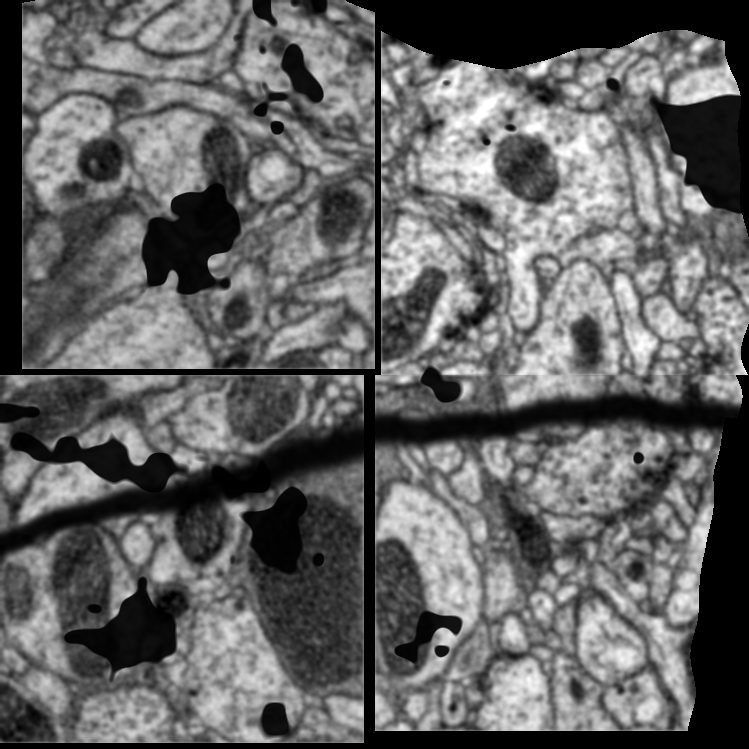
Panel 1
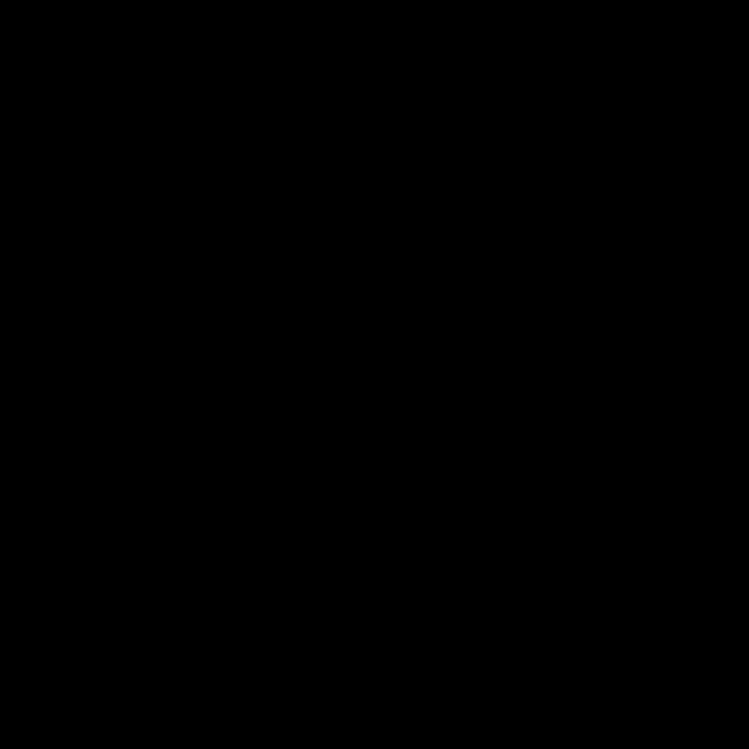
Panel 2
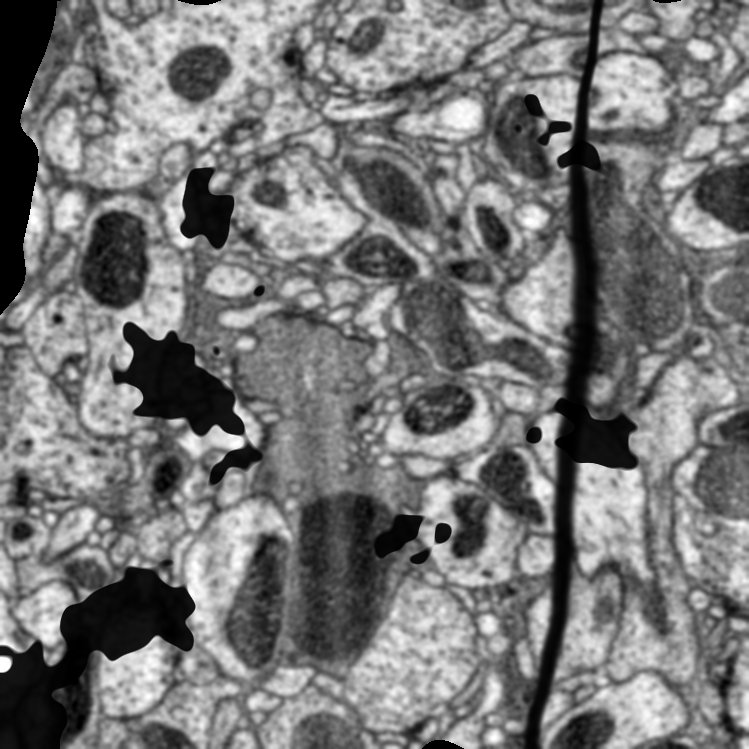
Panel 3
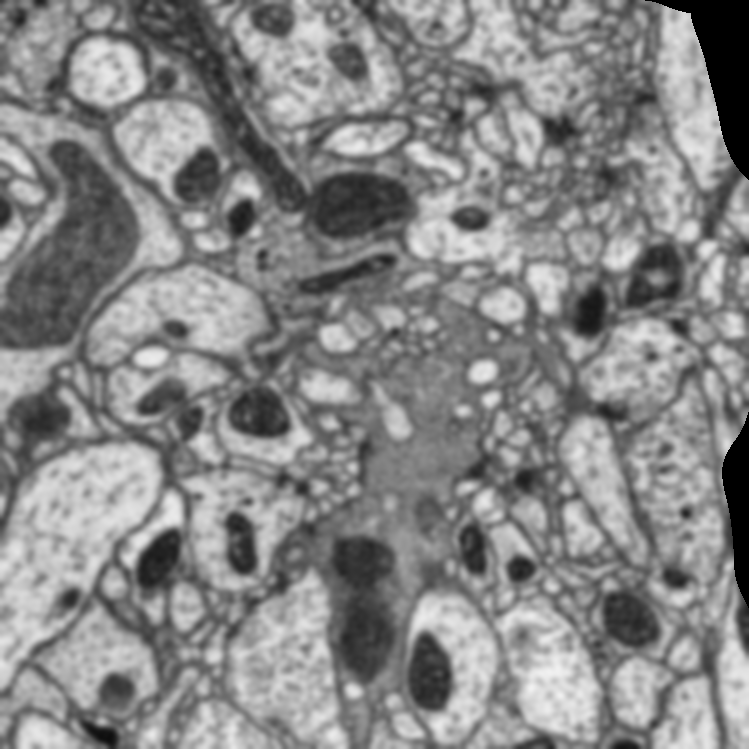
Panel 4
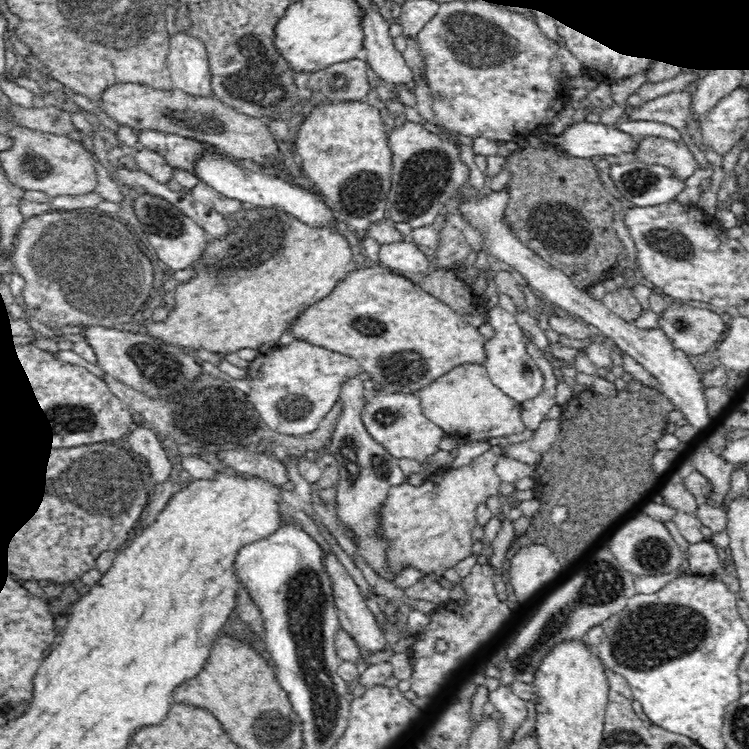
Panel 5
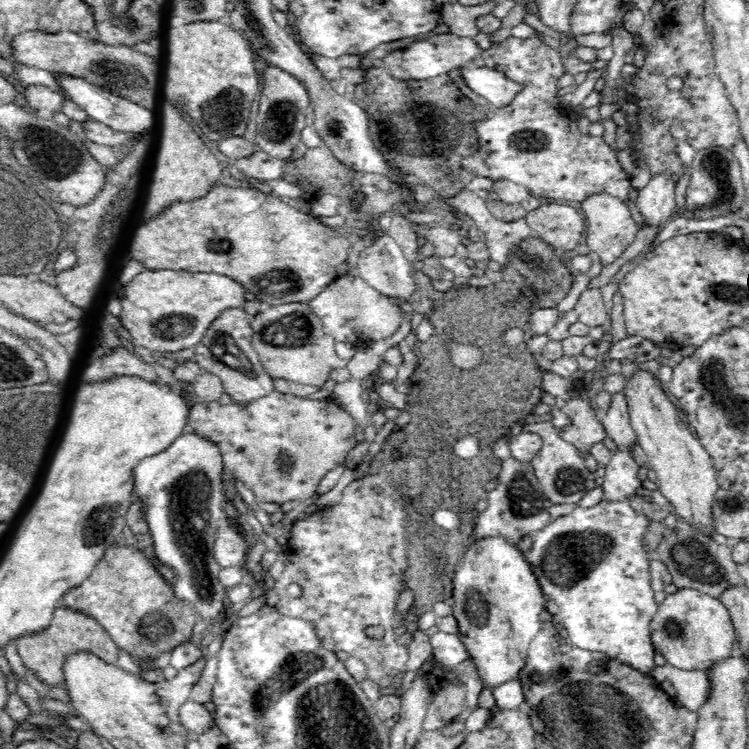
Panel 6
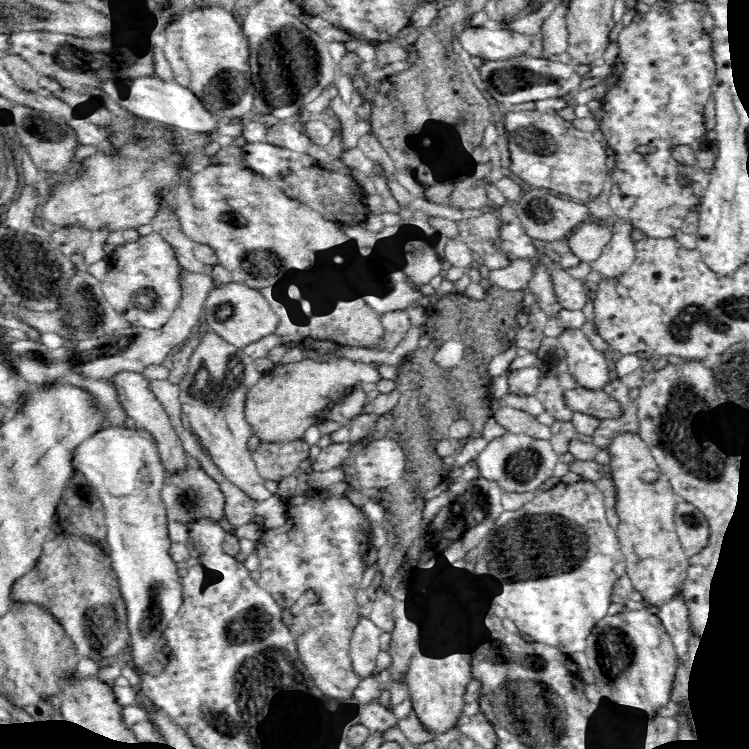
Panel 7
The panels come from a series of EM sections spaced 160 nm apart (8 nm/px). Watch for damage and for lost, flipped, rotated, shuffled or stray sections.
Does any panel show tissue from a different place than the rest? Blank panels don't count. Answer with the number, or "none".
none

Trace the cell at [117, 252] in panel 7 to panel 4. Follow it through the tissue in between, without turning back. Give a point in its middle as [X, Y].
[136, 398]

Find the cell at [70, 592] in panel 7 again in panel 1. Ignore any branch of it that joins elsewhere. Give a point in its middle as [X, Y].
[76, 606]

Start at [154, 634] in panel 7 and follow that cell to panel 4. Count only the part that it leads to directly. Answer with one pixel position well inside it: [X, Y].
[152, 555]

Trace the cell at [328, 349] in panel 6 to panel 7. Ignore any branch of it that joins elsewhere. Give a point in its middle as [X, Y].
[235, 312]

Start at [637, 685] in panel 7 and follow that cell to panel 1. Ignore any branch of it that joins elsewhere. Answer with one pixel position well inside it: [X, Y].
[608, 648]

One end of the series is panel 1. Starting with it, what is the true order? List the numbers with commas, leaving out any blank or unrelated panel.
1, 3, 4, 6, 5, 7

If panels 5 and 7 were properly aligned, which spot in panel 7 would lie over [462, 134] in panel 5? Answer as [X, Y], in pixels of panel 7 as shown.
[322, 31]

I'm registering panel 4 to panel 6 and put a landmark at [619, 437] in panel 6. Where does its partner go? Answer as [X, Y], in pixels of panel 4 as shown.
[572, 516]

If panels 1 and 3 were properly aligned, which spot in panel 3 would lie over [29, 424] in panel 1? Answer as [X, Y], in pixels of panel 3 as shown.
[613, 373]

